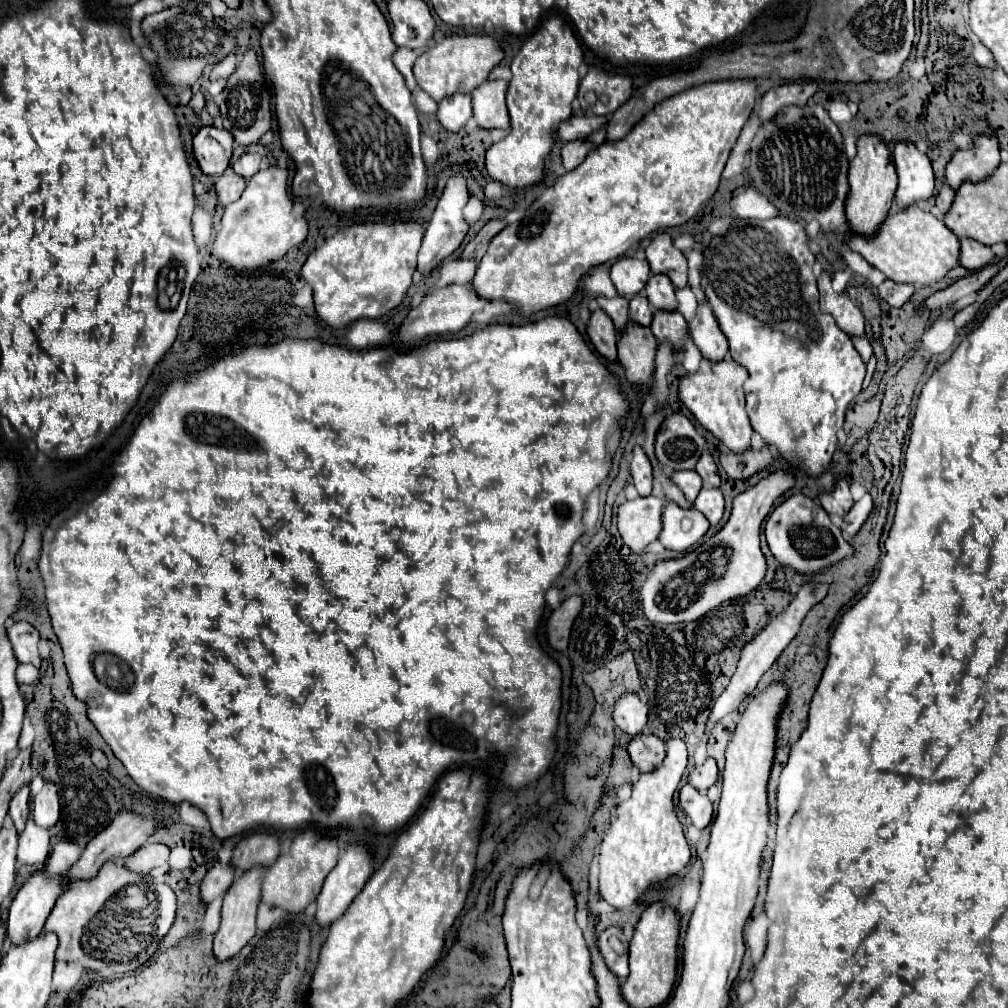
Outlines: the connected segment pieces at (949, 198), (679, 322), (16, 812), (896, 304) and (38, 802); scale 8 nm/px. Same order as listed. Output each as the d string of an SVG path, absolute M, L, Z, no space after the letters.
M947 184L941 188L941 192L937 194L937 206L939 206L939 210L941 210L941 216L945 216L947 212L949 212L949 208L951 208L951 202L953 202L953 196L955 196L955 192L951 192L949 188L947 188Z
M655 310L651 330L657 340L669 340L673 344L673 348L681 348L681 338L687 332L687 324L685 324L685 318L681 316L681 312L677 312L677 310L671 310L671 312Z
M23 784L19 788L19 792L11 798L11 804L9 804L9 816L11 816L17 832L23 832L27 814L29 814L29 784Z
M885 280L879 284L877 294L883 302L887 302L893 308L901 308L913 294L913 284L897 284L893 280Z
M47 782L43 790L33 798L33 820L41 828L51 828L61 814L59 793L55 790L53 782Z

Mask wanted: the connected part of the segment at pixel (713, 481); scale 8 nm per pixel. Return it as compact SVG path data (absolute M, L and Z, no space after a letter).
M705 452L705 454L699 458L695 470L699 472L699 476L703 478L705 484L709 484L709 486L719 486L719 470L717 470L717 462L713 460L713 456L711 456L709 452Z

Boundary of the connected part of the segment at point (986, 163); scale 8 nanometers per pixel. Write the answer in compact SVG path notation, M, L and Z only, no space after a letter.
M981 136L975 142L975 150L959 150L947 166L947 184L951 190L959 190L965 182L987 180L1001 164L999 146L995 138Z

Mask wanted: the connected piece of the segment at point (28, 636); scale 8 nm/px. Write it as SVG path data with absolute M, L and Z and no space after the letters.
M17 622L11 628L7 628L7 638L9 638L15 658L19 662L29 662L39 668L39 664L41 664L41 656L37 650L39 632L29 622Z

